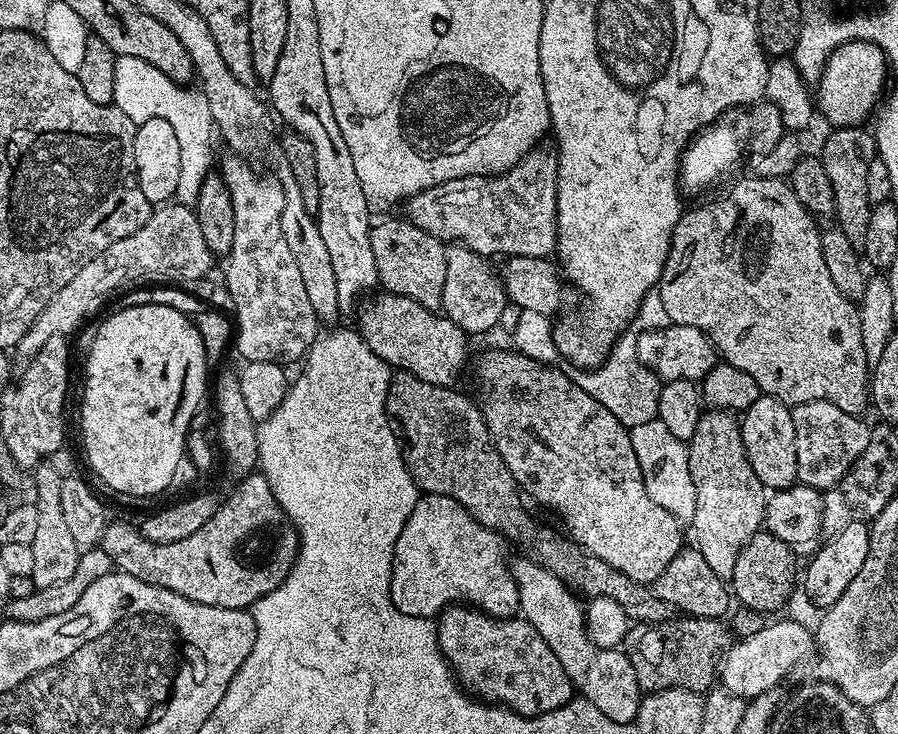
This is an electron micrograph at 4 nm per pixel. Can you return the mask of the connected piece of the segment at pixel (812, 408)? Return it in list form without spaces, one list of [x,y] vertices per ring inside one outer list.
[[[825,400],[795,405],[792,408],[792,417],[794,418],[794,450],[798,454],[797,481],[821,490],[834,487],[851,470],[852,463],[860,457],[862,450],[866,450],[870,431],[869,425],[864,425],[865,421],[861,417],[846,414],[846,410],[838,410],[838,406],[834,406]]]

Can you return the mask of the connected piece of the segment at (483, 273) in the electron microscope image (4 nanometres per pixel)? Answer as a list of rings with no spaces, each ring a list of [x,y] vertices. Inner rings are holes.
[[[449,243],[446,247],[446,286],[442,288],[442,302],[440,308],[443,315],[449,316],[458,327],[469,334],[488,332],[499,325],[502,310],[509,307],[508,295],[504,292],[504,282],[499,275],[492,273],[492,268],[485,257],[478,255],[464,244]]]

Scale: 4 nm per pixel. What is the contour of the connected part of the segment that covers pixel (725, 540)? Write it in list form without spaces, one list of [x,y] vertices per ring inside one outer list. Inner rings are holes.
[[[728,410],[701,411],[698,430],[688,444],[690,478],[694,478],[696,509],[690,521],[694,546],[706,558],[714,574],[730,578],[738,554],[756,532],[761,531],[766,507],[766,489],[754,474],[742,442],[740,420]]]

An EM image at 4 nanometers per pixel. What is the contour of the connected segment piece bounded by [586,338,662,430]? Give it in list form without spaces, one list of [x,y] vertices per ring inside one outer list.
[[[631,339],[617,340],[611,352],[604,357],[604,363],[589,376],[592,377],[586,380],[588,393],[598,398],[598,402],[602,402],[602,406],[606,406],[606,410],[610,410],[610,414],[614,414],[614,418],[618,418],[618,422],[622,422],[625,428],[630,430],[657,419],[656,407],[662,381],[636,356]]]

